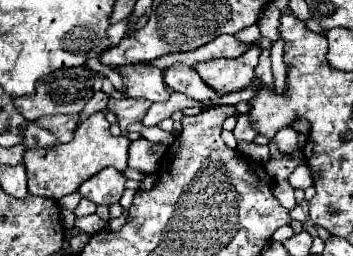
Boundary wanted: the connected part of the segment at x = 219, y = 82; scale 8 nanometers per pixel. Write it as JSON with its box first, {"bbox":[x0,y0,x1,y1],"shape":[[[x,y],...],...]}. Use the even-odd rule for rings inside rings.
{"bbox":[194,46,260,94],"shape":[[[252,46],[246,54],[240,58],[220,58],[220,60],[208,60],[194,66],[194,70],[200,74],[200,78],[218,94],[228,94],[242,90],[252,84],[254,80],[254,68],[258,64],[260,48]]]}

